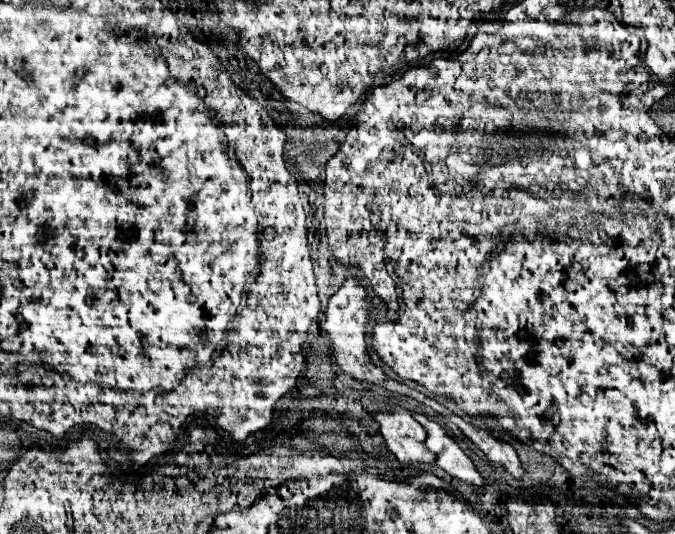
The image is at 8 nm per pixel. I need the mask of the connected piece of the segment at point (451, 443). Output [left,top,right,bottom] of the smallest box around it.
[426,422,484,488]

